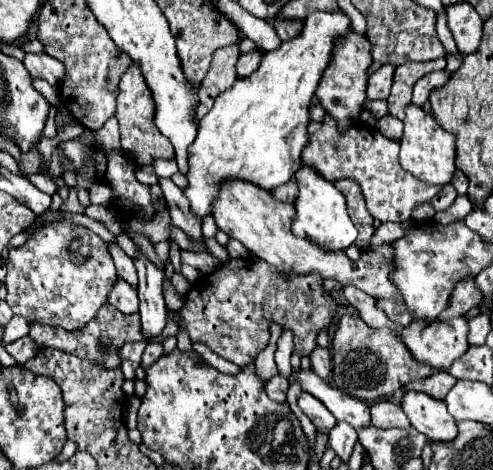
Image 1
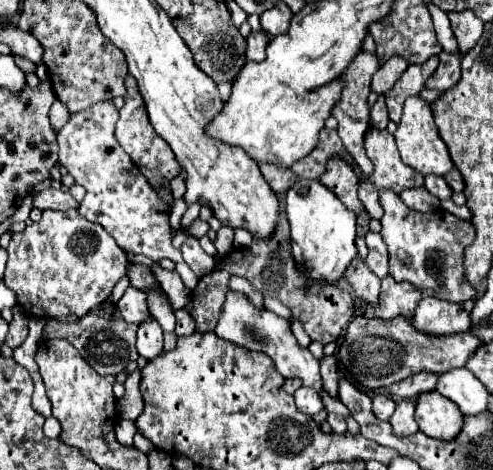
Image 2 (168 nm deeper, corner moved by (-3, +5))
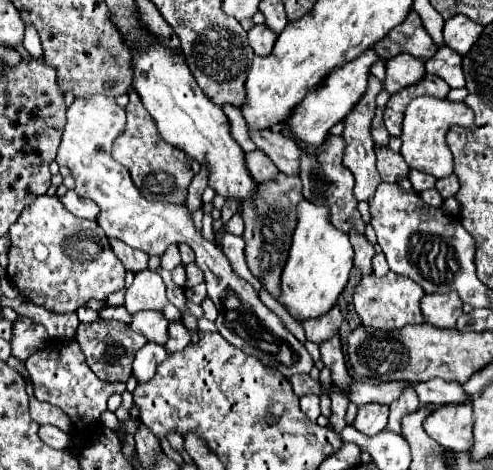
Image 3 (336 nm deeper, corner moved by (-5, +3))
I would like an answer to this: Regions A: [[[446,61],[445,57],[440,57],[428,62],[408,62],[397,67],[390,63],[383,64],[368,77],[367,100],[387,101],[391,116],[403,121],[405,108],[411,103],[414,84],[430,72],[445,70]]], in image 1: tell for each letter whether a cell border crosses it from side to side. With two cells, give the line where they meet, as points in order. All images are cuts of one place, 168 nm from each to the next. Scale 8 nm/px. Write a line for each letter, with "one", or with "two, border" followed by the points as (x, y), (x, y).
A: two, border (396, 67), (393, 71), (387, 100)

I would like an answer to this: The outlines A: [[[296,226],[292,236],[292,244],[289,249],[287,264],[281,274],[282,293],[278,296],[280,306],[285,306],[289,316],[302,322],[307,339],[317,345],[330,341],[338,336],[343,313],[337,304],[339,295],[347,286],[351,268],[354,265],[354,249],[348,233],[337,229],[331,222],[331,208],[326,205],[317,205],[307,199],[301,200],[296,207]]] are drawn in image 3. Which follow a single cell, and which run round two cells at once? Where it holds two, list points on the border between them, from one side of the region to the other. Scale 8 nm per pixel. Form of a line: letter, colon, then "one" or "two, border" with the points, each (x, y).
A: two, border (336, 304), (323, 314), (309, 317), (302, 322)

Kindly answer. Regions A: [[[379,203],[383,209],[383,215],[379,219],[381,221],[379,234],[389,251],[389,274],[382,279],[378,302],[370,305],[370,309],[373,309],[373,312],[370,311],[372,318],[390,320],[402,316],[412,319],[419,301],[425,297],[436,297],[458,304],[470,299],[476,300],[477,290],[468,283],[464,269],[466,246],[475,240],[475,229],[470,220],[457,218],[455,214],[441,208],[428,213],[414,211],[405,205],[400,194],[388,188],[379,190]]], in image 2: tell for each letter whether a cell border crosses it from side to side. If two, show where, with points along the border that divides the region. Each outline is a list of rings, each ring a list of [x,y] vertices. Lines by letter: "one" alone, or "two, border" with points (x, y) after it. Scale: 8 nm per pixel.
A: two, border (388, 275), (398, 281), (407, 280), (422, 297)

